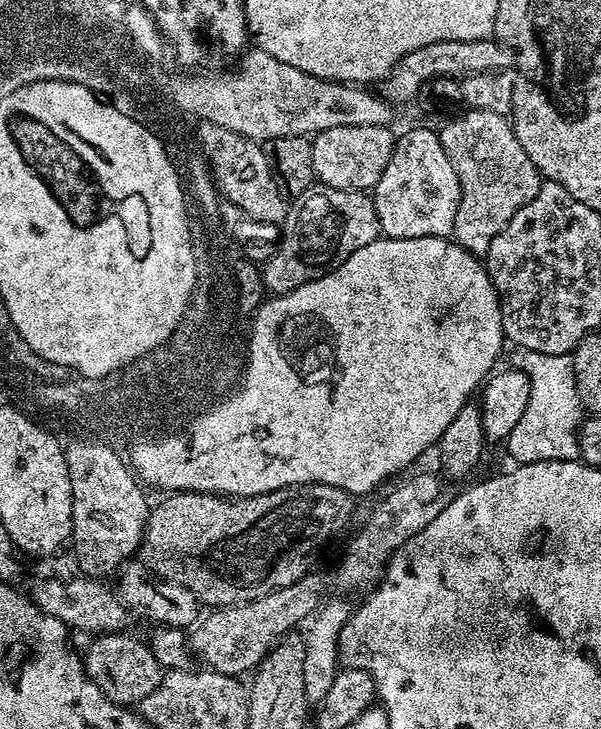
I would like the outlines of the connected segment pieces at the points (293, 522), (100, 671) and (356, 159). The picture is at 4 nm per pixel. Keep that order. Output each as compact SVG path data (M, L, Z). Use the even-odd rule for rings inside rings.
M325 484L280 488L276 500L272 500L272 492L243 498L210 496L204 492L184 493L181 501L163 502L161 509L153 507L149 511L146 552L148 548L157 577L173 580L190 590L201 605L212 604L213 609L225 609L231 605L248 604L311 573L316 568L320 551L347 530L352 520L352 500L353 493ZM163 510L168 511L168 528L164 528Z
M109 634L97 639L88 653L83 653L84 673L102 690L102 694L110 702L125 706L139 706L146 694L154 694L154 690L162 679L162 669L158 658L154 658L152 647L143 639L129 634Z
M387 125L334 126L334 130L317 132L312 140L316 180L331 188L356 191L373 189L393 156L396 136L389 130Z

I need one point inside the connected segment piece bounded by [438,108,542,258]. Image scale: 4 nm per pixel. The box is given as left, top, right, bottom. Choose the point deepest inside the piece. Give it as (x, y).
(496, 177)

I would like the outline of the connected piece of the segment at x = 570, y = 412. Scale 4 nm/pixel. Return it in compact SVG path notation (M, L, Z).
M515 353L515 367L530 378L530 403L508 435L506 447L517 465L537 464L551 460L580 460L579 430L582 423L582 405L574 378L574 362L569 354Z

